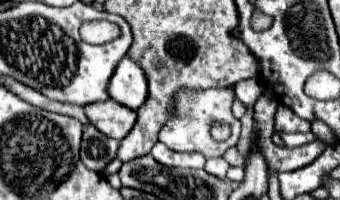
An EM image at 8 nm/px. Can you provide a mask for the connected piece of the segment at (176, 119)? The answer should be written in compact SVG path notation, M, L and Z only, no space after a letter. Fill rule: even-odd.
M179 88L175 92L175 110L169 114L169 119L159 132L159 142L167 148L177 152L201 152L205 158L219 158L225 154L227 148L235 146L241 134L241 122L231 114L233 104L233 90L231 88L211 88L211 90L193 90L193 88ZM213 120L231 124L231 138L227 142L215 142L209 134L209 124Z

